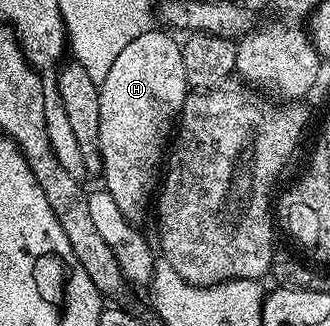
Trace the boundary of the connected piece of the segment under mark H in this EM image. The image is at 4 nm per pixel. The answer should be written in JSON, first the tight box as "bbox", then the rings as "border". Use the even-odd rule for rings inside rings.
{"bbox":[98,28,188,220],"border":[[[151,28],[132,44],[126,45],[116,56],[112,68],[98,87],[100,96],[100,152],[102,153],[101,181],[104,188],[116,200],[120,212],[131,220],[138,217],[146,210],[146,205],[151,205],[152,195],[160,182],[160,171],[164,166],[164,155],[168,150],[168,143],[172,138],[172,127],[178,121],[178,114],[188,93],[186,73],[184,72],[184,56],[179,39],[174,39],[173,33],[162,28]]]}

